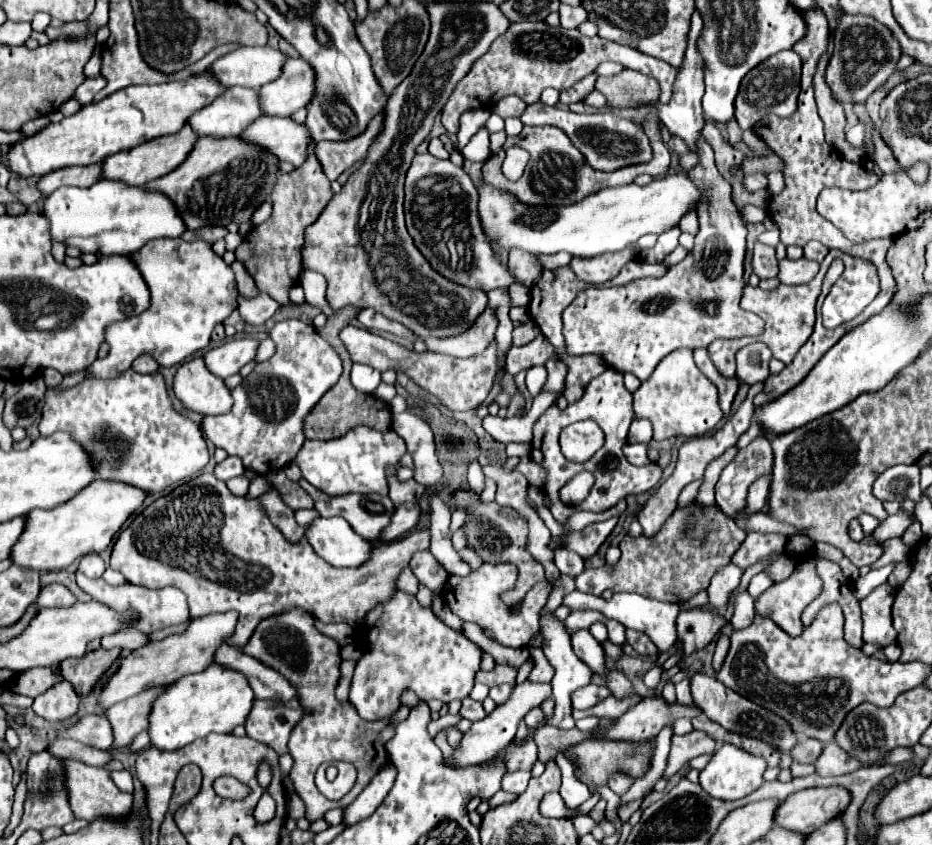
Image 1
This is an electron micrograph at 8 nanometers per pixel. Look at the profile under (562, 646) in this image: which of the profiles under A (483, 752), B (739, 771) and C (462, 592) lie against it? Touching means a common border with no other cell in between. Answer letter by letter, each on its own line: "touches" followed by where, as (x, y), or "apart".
A: touches (552, 689)
B: apart
C: touches (538, 620)

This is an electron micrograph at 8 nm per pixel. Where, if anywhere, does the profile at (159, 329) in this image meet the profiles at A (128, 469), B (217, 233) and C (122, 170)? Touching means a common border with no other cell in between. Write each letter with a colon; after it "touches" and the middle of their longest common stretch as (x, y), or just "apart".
A: touches (109, 376)
B: touches (204, 241)
C: apart

